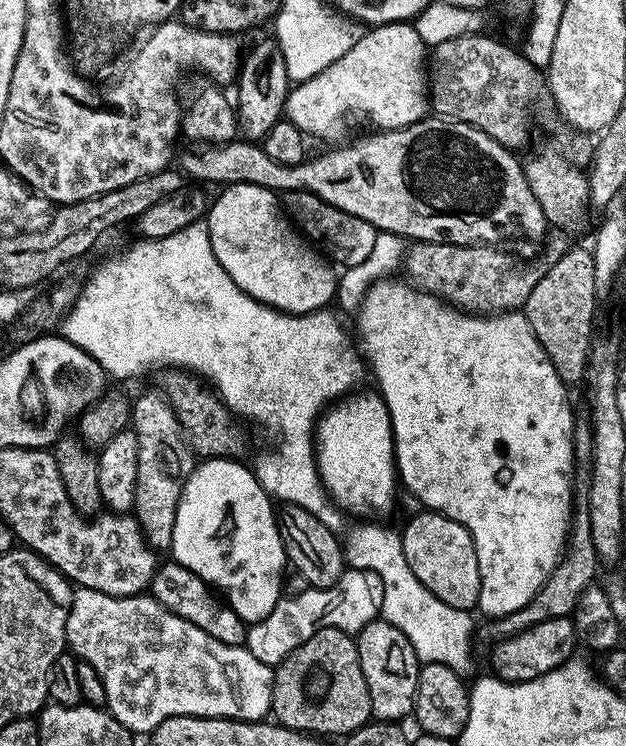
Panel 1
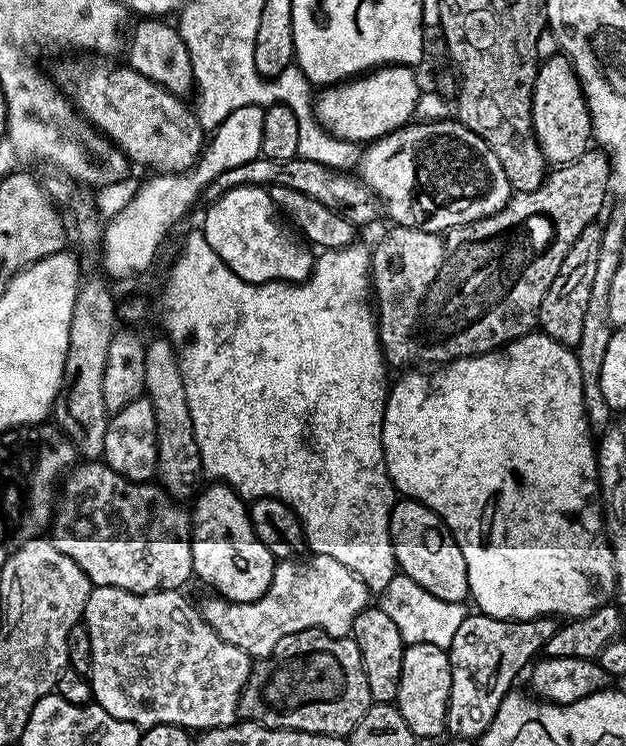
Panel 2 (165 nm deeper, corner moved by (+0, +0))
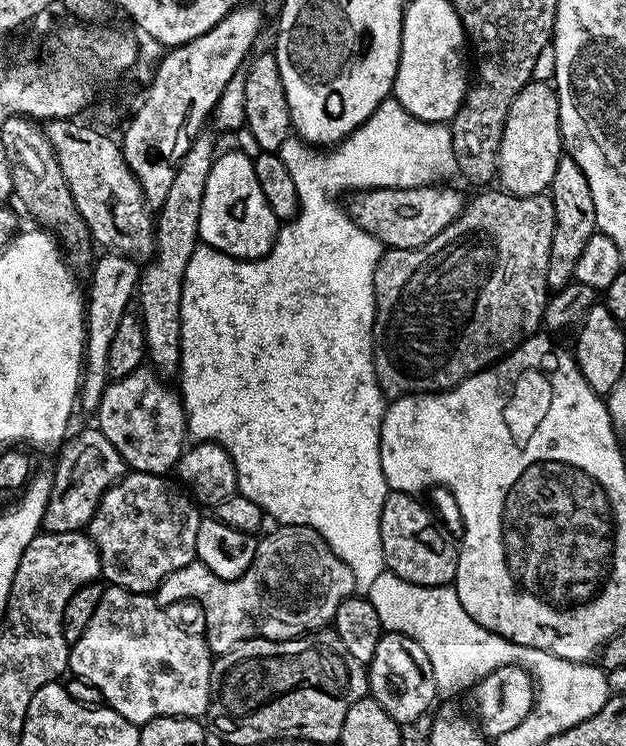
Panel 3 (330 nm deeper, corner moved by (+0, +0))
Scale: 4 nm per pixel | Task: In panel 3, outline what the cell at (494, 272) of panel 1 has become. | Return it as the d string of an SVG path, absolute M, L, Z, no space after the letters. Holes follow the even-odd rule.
M484 190L481 196L467 201L464 213L438 238L426 242L421 248L390 248L381 255L374 270L374 290L376 291L376 321L372 327L372 359L376 362L376 381L381 386L387 399L398 399L406 395L419 395L422 392L448 391L457 388L467 376L490 368L497 360L503 360L513 350L541 331L544 322L544 311L550 299L548 287L548 267L550 266L550 244L554 242L556 215L551 199L547 195L512 196L509 192Z

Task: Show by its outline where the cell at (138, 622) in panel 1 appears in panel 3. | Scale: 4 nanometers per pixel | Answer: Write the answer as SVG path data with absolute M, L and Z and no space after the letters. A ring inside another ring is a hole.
M105 587L102 602L98 602L98 610L94 610L94 618L90 618L90 626L86 626L82 638L78 638L78 642L71 645L70 651L68 652L68 672L73 677L90 682L90 686L94 686L102 693L104 696L104 704L107 707L114 709L118 714L122 714L122 718L126 718L130 723L137 726L142 726L159 716L203 717L203 712L205 715L209 711L214 699L214 660L210 655L210 649L205 637L203 635L195 636L194 633L187 632L182 625L175 624L164 612L167 611L161 605L157 604L151 595L130 592L125 588Z

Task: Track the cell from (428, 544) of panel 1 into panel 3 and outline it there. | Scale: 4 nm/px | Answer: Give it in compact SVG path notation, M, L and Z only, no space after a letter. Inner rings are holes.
M389 491L382 506L380 533L387 571L411 584L421 584L431 588L451 585L456 578L456 567L460 557L457 541L455 544L436 525L435 518L416 500L419 499L415 495Z

